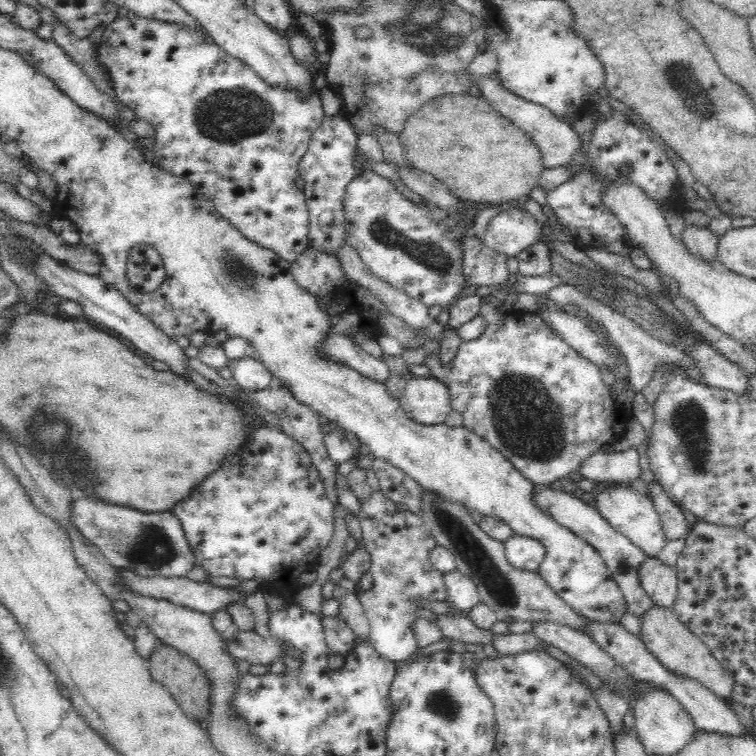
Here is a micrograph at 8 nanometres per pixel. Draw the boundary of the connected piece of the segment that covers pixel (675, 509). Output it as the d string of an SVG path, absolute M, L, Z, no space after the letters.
M656 481L648 484L648 496L652 499L656 512L661 520L661 527L667 540L678 540L685 538L688 534L688 522L684 518L680 507L674 501L661 485Z

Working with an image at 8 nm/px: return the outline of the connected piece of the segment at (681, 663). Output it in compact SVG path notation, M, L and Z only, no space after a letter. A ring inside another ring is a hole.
M655 605L654 608L650 608L646 614L642 614L640 617L642 619L642 642L665 668L674 674L697 680L702 686L705 686L720 698L726 699L732 694L732 686L735 683L732 674L726 672L720 666L708 647L704 646L704 643L678 620L671 608L667 609Z

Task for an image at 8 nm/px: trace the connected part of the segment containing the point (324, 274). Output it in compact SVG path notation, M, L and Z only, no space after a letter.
M308 248L303 254L300 254L295 262L291 263L290 273L294 276L300 289L330 300L327 314L330 316L331 330L334 333L346 335L352 340L358 333L362 333L370 339L384 333L384 329L378 325L378 318L382 314L390 314L388 306L372 295L372 291L348 281L344 277L338 256L332 255L330 252Z

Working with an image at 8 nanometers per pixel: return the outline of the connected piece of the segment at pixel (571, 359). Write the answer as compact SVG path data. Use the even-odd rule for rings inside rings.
M492 293L488 295L486 298L483 299L481 302L481 308L480 308L480 316L484 317L484 320L486 320L486 323L488 323L488 326L486 328L486 331L484 331L484 334L481 334L476 340L469 340L469 341L462 341L460 343L459 349L456 351L456 356L452 359L452 362L449 364L449 367L446 367L442 361L440 361L440 357L438 354L430 354L426 358L424 358L423 364L427 366L430 369L431 376L434 377L437 380L440 380L441 382L444 382L446 384L446 387L449 389L449 394L451 397L451 408L454 410L457 410L462 416L463 416L463 426L465 426L468 430L471 430L474 434L477 434L480 436L480 438L483 438L484 440L487 440L489 442L489 445L492 446L492 448L498 450L498 452L501 452L504 455L504 458L507 458L512 464L514 465L514 468L516 470L519 470L526 480L529 480L532 484L541 485L541 486L547 486L550 484L550 482L556 482L556 480L562 480L562 478L568 478L572 472L578 472L578 468L580 468L580 464L590 456L590 454L594 454L594 452L598 452L600 450L601 446L604 446L604 444L615 444L619 442L621 439L621 430L622 425L618 423L617 417L616 417L616 410L618 408L618 404L616 400L613 400L610 394L610 390L603 384L603 379L600 376L600 368L596 366L595 364L592 364L587 358L582 358L571 346L568 346L567 342L564 342L564 339L559 335L556 334L556 331L552 329L552 327L548 327L544 321L542 321L542 317L539 316L539 314L534 313L527 313L518 311L517 313L506 313L503 314L503 312L498 312L494 309L494 307L489 304L489 298L492 298L492 295L495 295L495 293Z

